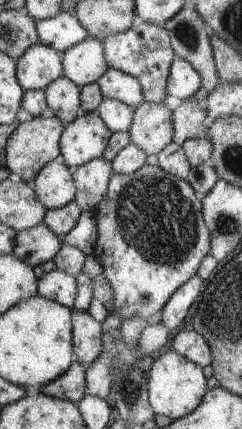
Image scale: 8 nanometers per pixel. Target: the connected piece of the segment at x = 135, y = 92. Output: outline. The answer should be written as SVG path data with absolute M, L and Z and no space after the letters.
M109 67L96 82L104 98L120 100L133 110L145 101L140 81L120 70Z

